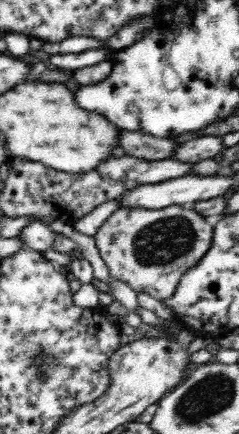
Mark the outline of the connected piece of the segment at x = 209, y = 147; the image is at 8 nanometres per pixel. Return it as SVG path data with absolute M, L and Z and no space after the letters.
M203 135L193 141L183 142L175 155L175 160L188 163L199 163L201 161L215 161L216 157L223 157L223 137Z

